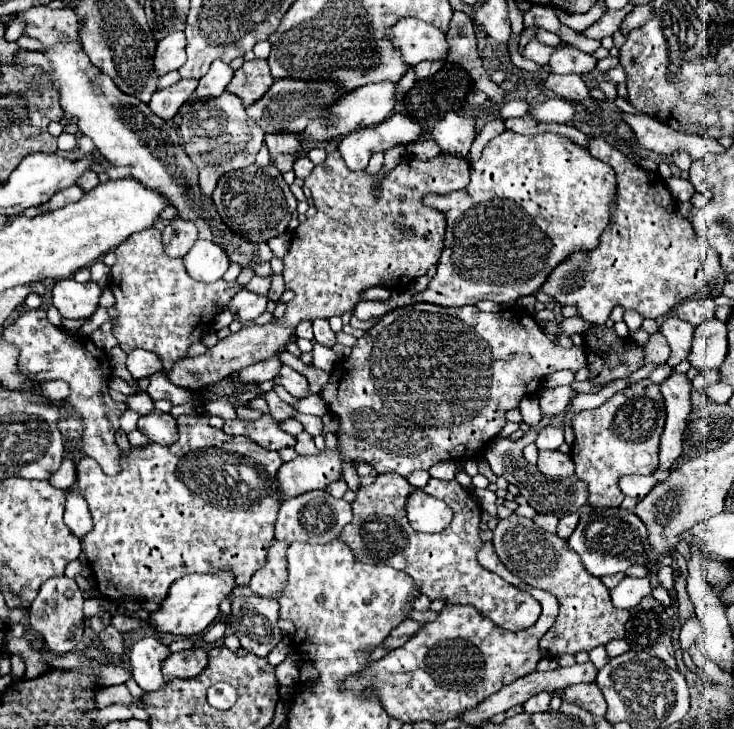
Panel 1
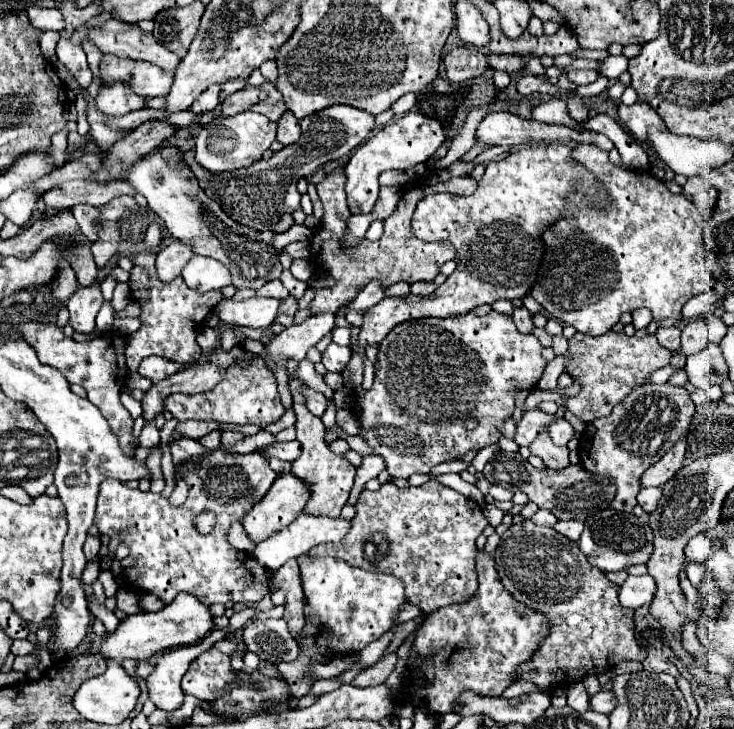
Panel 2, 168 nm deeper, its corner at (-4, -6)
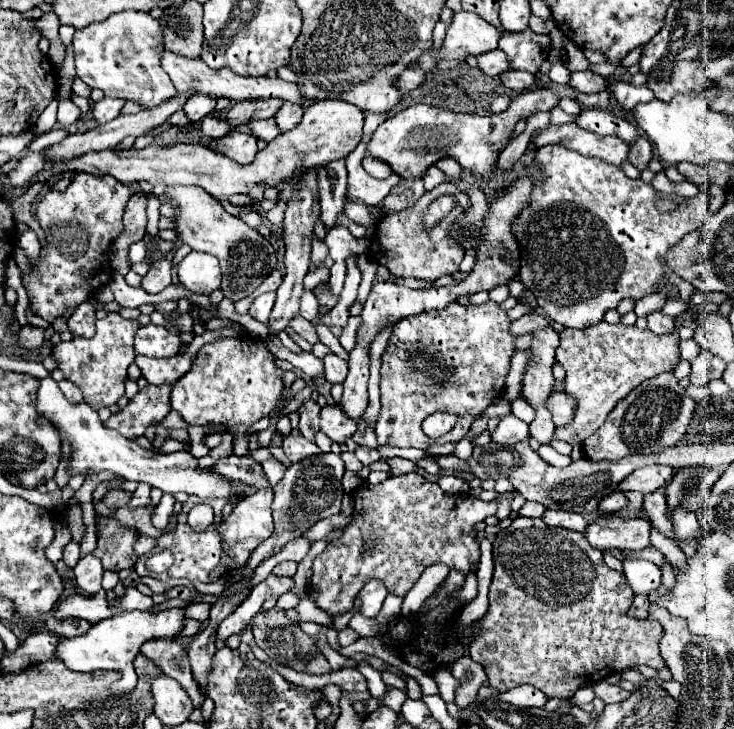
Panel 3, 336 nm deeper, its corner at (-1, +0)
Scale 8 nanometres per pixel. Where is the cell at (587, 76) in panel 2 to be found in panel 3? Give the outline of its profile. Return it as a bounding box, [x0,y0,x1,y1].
[571,70,607,94]

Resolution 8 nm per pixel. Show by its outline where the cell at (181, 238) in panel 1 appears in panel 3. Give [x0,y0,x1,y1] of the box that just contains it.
[143,258,171,294]

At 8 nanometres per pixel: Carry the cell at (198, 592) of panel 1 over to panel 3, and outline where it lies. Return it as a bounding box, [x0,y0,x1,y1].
[55,608,185,692]

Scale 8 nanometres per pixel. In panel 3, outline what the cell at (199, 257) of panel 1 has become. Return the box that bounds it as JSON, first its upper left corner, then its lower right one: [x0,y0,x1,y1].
[177,252,221,294]

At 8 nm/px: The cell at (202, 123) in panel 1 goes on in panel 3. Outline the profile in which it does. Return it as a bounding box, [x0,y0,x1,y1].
[209,132,257,164]

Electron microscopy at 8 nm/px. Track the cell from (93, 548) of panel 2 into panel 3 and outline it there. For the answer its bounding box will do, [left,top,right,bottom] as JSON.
[73,554,103,594]

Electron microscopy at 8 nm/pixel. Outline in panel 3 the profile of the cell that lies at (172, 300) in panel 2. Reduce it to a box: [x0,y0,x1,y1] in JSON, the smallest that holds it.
[135,326,183,358]

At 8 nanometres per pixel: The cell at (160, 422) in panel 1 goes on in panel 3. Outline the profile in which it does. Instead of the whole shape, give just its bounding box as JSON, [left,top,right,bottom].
[213,456,269,488]

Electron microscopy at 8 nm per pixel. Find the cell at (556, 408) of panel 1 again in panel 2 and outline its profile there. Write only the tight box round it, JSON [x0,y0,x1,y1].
[516,408,558,446]

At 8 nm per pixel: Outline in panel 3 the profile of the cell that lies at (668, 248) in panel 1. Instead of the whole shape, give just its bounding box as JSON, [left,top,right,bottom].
[511,144,709,328]

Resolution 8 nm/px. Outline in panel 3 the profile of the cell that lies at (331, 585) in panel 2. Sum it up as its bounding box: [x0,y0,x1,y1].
[359,580,387,618]

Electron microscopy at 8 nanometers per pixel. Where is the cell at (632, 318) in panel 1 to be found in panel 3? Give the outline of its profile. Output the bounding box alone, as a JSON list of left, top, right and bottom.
[635,294,665,316]

